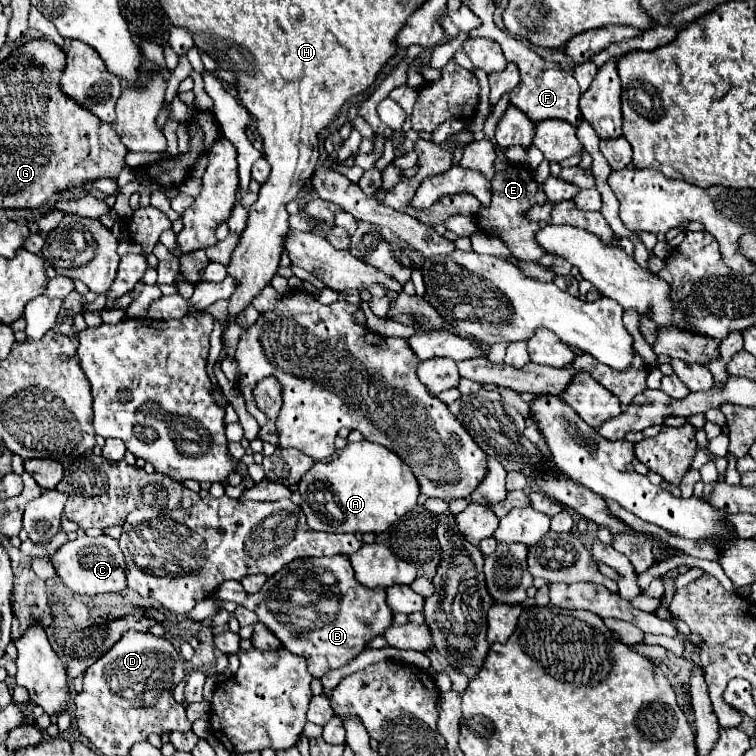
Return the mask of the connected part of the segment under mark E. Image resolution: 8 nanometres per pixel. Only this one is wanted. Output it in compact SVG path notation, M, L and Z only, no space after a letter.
M496 145L494 167L496 167L496 175L492 179L492 201L488 207L480 207L480 211L476 213L476 223L486 235L498 237L500 241L504 241L514 257L518 257L522 261L538 261L540 257L548 255L544 251L544 247L540 247L540 243L536 241L536 233L544 225L542 223L530 223L524 217L524 211L536 203L546 201L542 185L534 181L530 169L526 165L514 165L506 159L506 147Z

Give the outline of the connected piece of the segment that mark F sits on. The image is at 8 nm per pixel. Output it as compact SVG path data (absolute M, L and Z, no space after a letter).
M504 33L504 49L520 49L520 83L510 91L510 103L514 107L524 111L534 123L538 123L538 119L564 119L570 125L582 121L578 109L580 89L568 71L564 71L558 63L544 61L528 45L508 33Z

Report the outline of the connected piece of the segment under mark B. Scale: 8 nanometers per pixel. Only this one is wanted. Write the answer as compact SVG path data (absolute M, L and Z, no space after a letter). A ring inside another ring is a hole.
M336 555L330 557L330 567L328 567L334 575L336 575L336 583L340 589L340 605L338 611L334 615L330 613L322 613L320 607L278 607L276 599L268 599L268 593L246 593L244 587L238 581L228 581L218 589L218 597L226 599L226 601L234 601L236 605L242 605L250 611L254 611L260 619L260 623L264 623L280 641L282 645L296 653L296 655L304 655L308 659L308 667L312 671L312 675L322 677L326 671L330 669L338 669L342 665L346 665L348 661L352 661L356 655L362 653L364 645L376 637L382 635L384 629L392 623L392 611L388 611L386 599L384 599L384 589L368 589L362 583L358 583L354 579L354 571L348 563L348 559L344 555ZM370 601L372 601L372 629L366 623L366 611L370 611Z

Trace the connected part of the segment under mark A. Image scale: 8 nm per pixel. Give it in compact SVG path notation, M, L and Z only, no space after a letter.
M360 441L348 443L344 449L338 449L330 461L318 461L298 483L298 491L302 495L302 511L308 519L308 525L314 531L326 533L382 533L392 523L396 523L404 513L416 507L416 499L420 495L418 481L408 471L406 463L400 463L400 457L392 455L386 447L376 443Z

